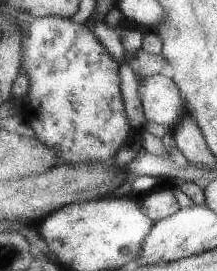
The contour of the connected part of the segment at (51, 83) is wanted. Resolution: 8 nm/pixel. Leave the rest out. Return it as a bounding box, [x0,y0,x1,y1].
[21,16,132,163]

